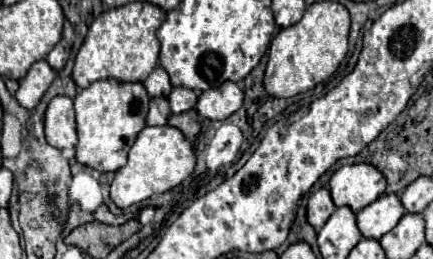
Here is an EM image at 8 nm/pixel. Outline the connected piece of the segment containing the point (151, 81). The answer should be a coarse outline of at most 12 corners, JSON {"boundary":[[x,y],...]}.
{"boundary":[[163,67],[145,79],[149,97],[167,97],[171,81]]}

